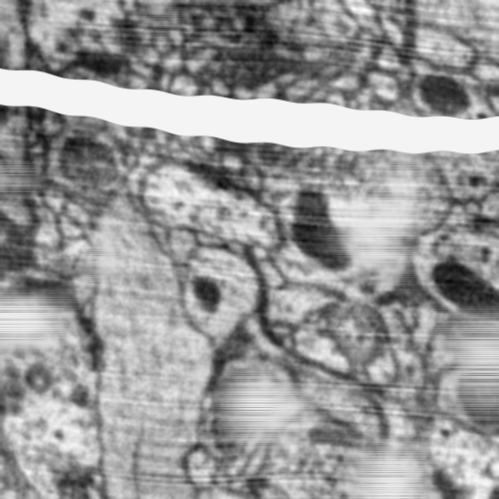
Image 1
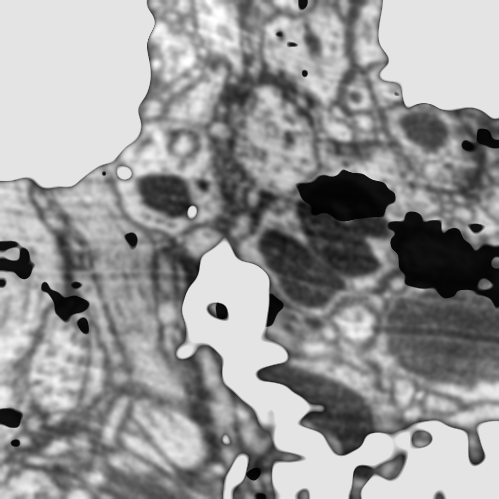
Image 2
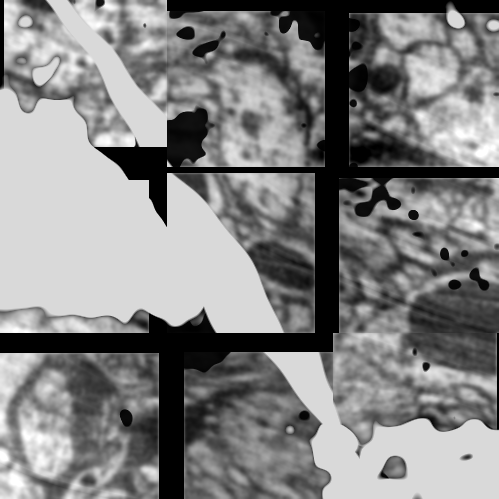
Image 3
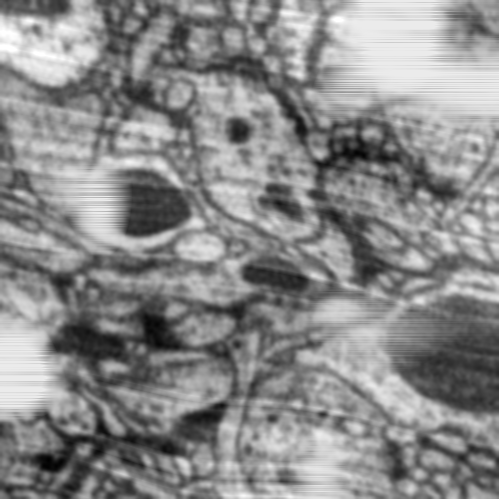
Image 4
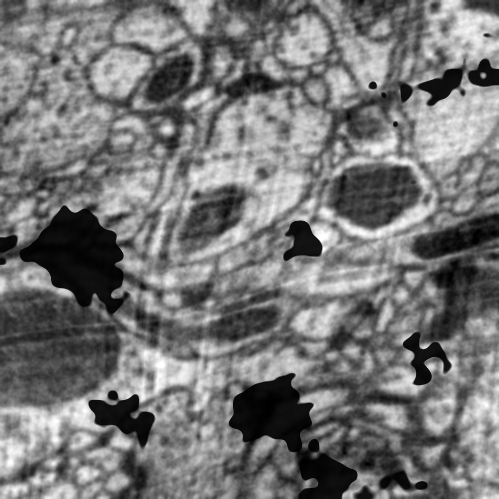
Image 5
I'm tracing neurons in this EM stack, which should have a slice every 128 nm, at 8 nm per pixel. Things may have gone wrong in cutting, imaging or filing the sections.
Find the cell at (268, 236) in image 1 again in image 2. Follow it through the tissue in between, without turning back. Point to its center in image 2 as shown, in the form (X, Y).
(178, 196)

